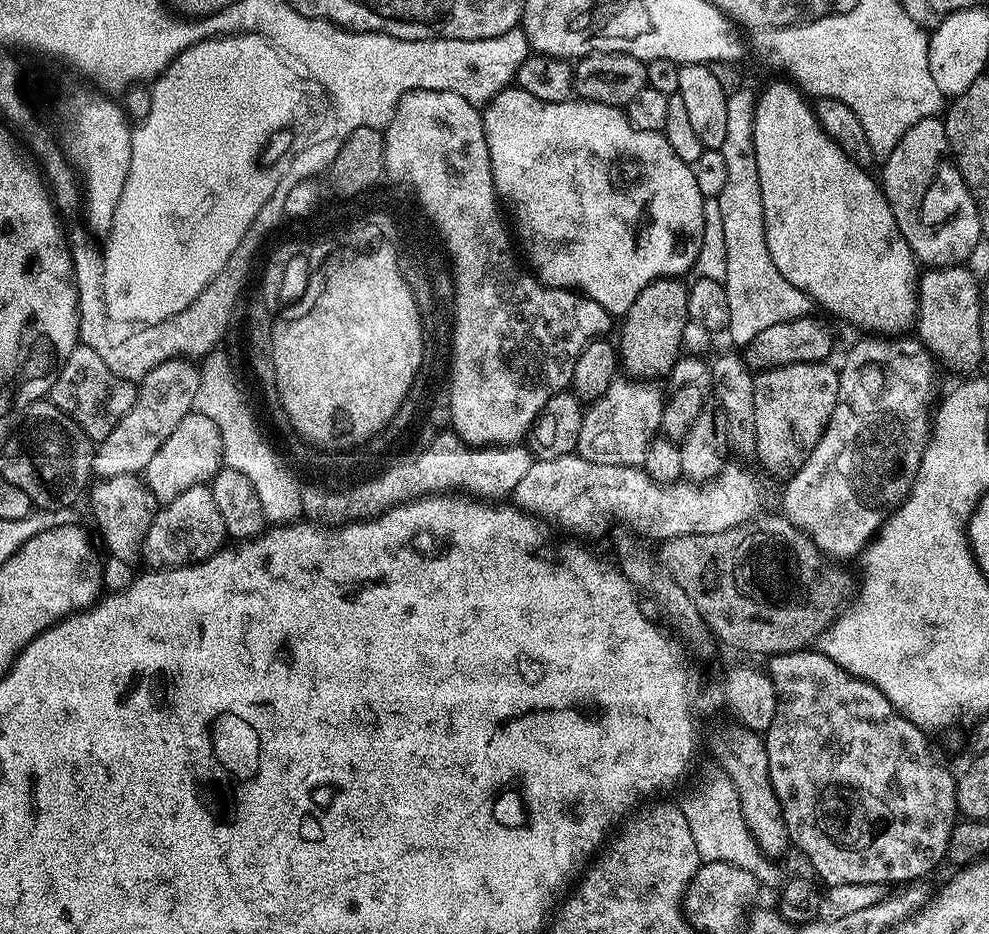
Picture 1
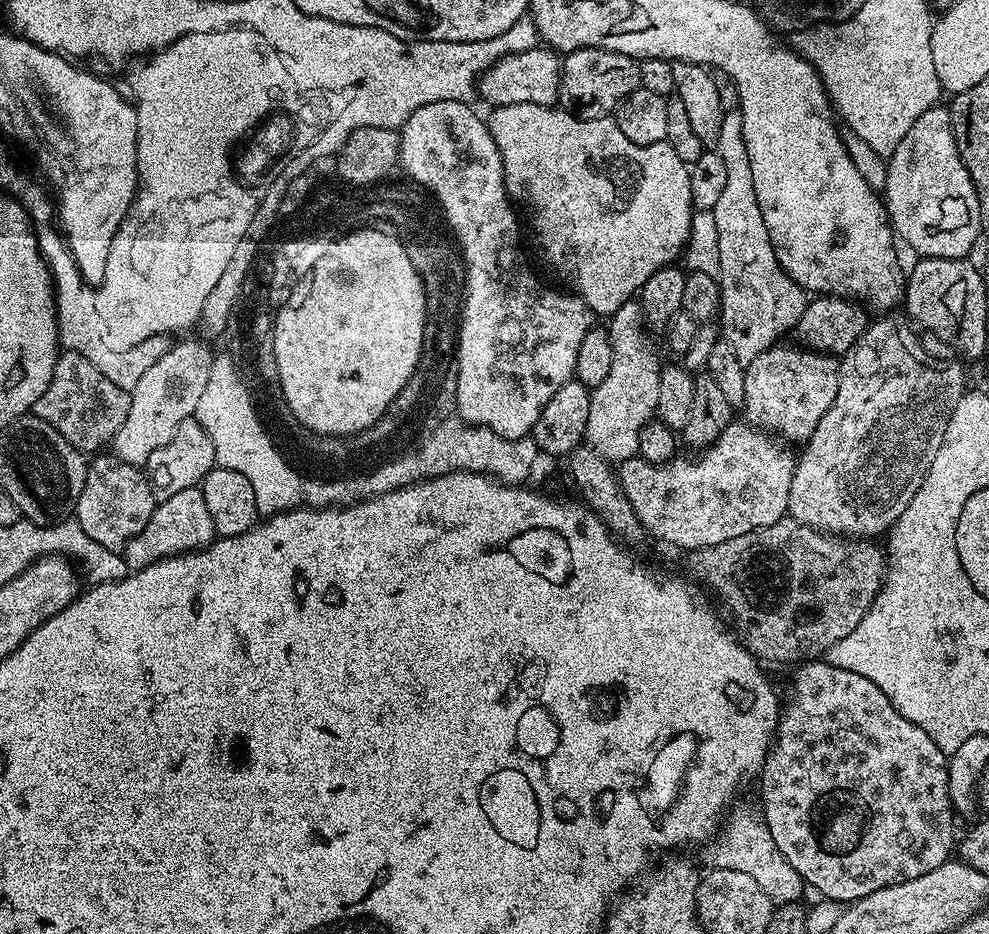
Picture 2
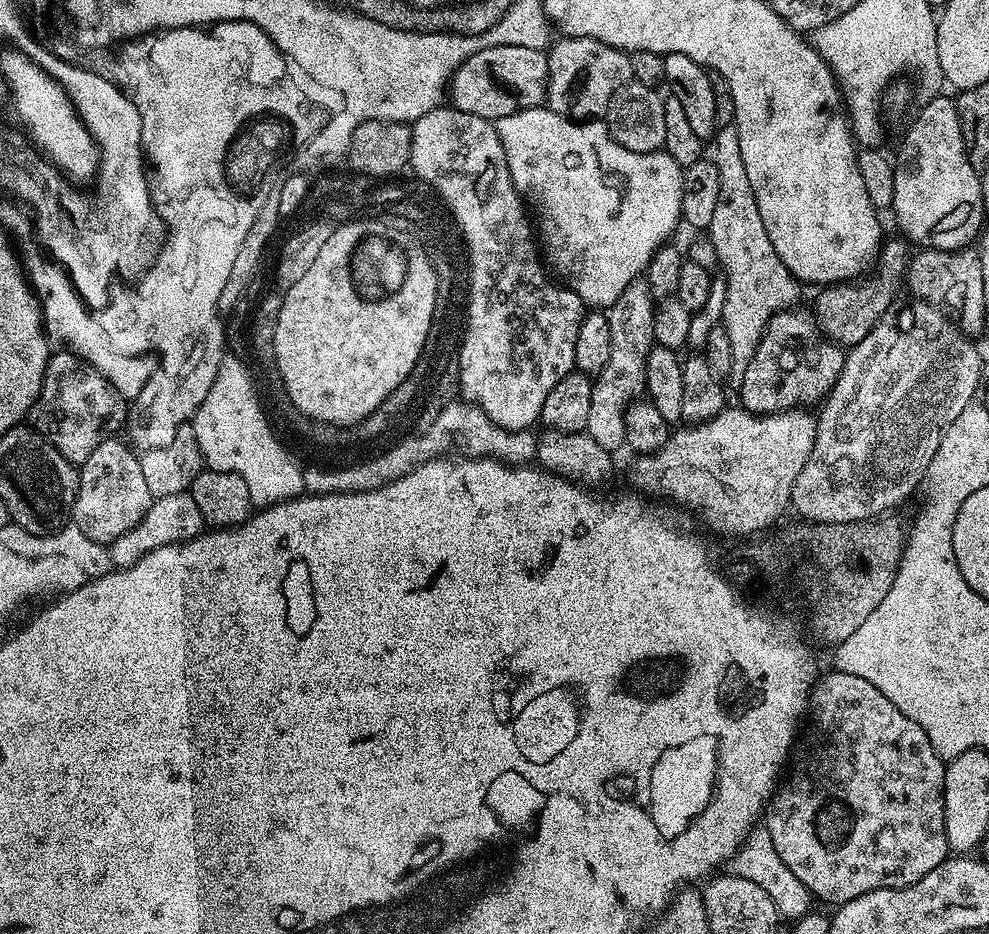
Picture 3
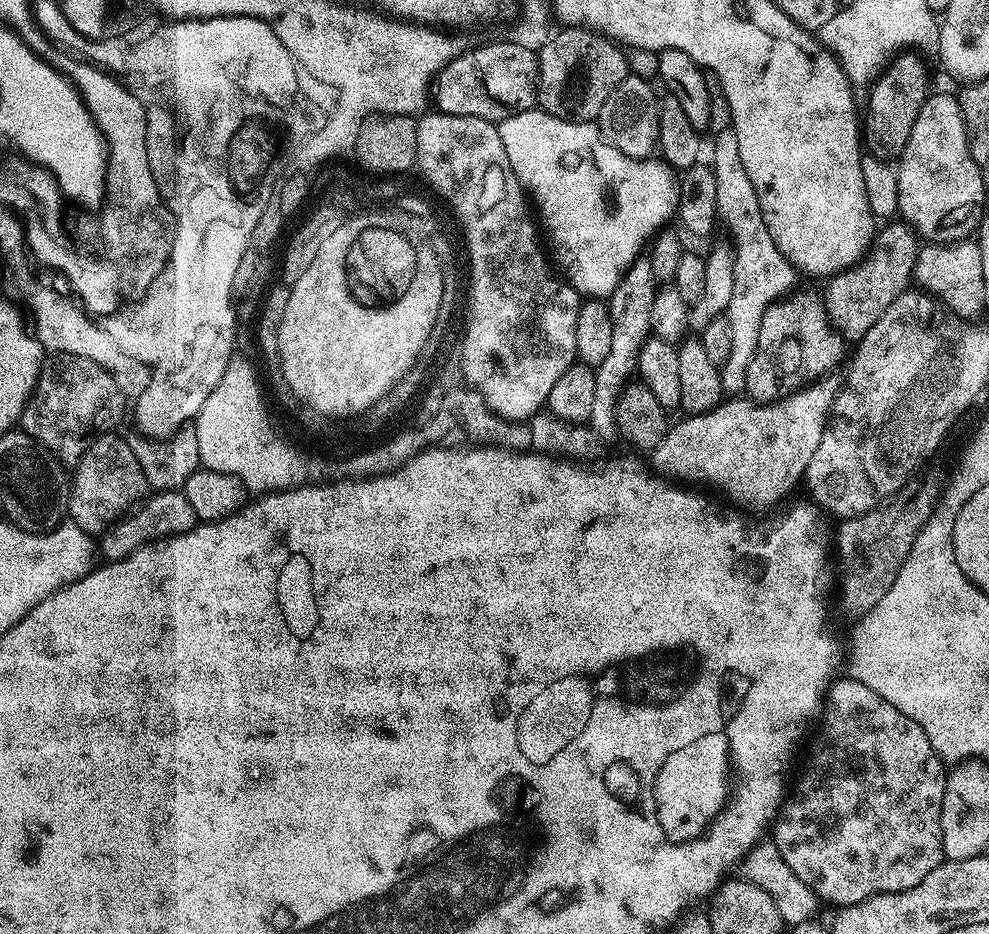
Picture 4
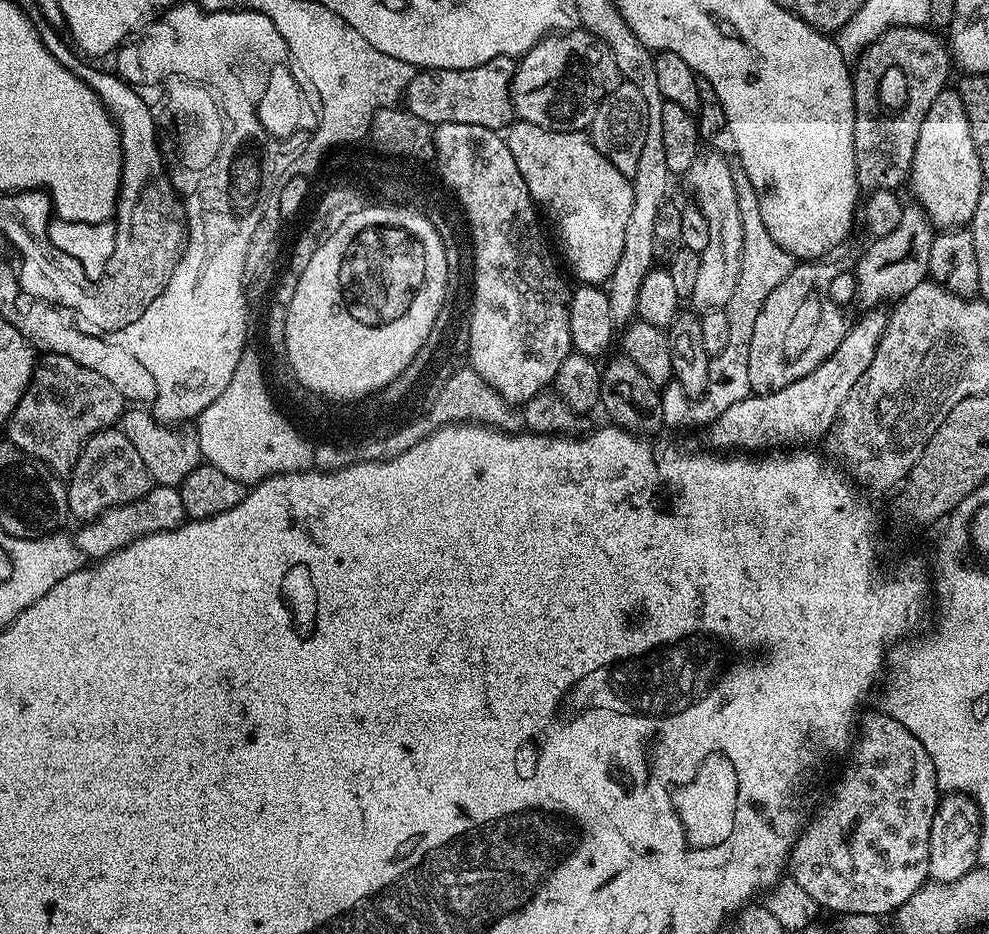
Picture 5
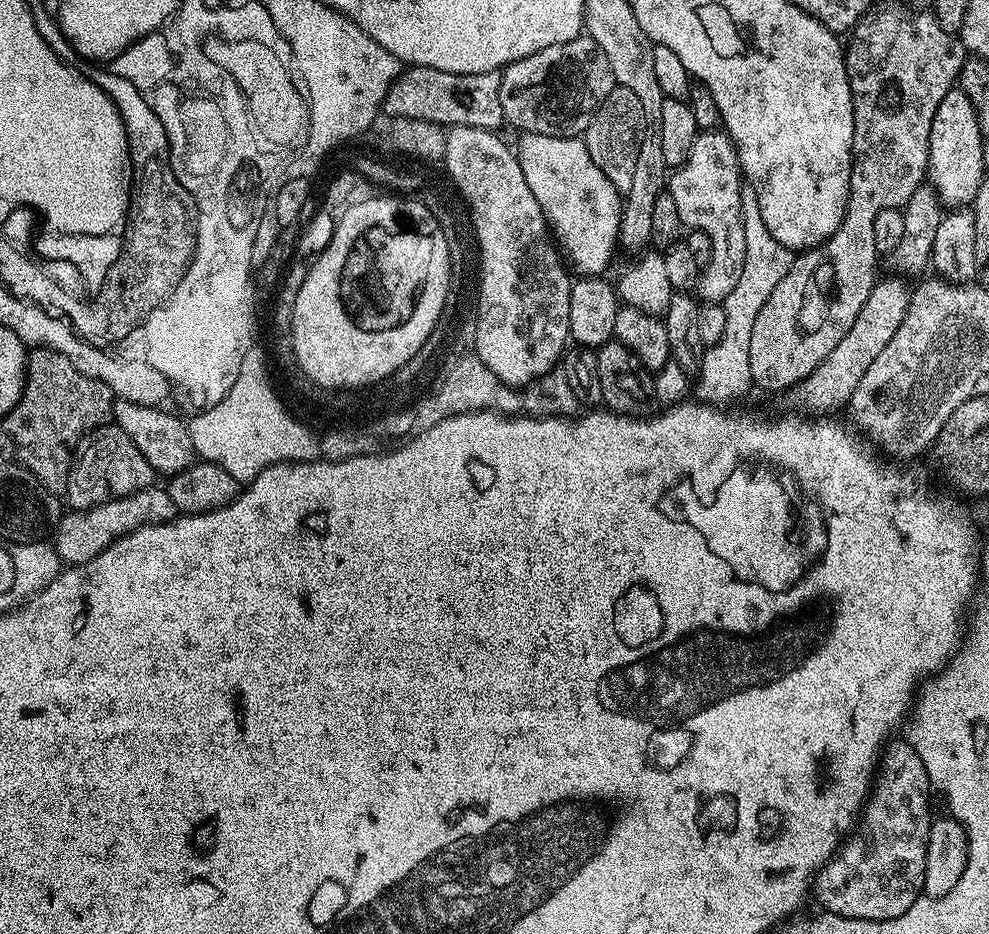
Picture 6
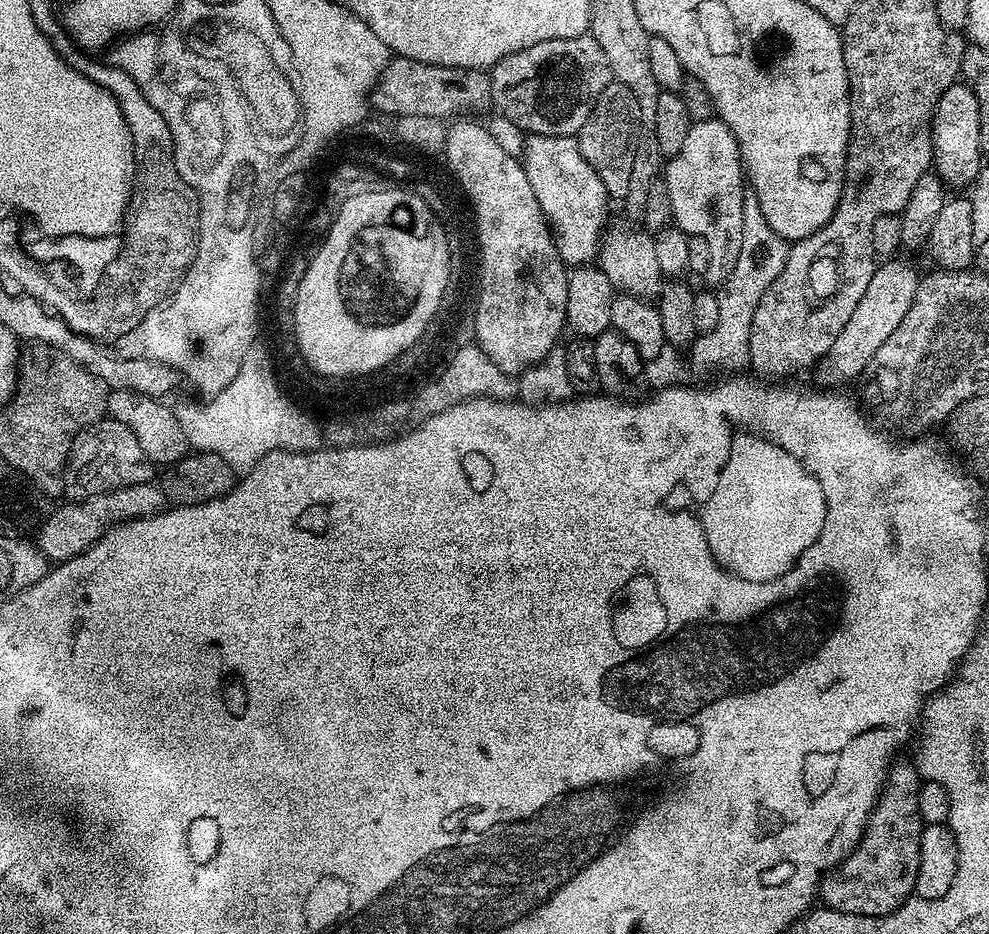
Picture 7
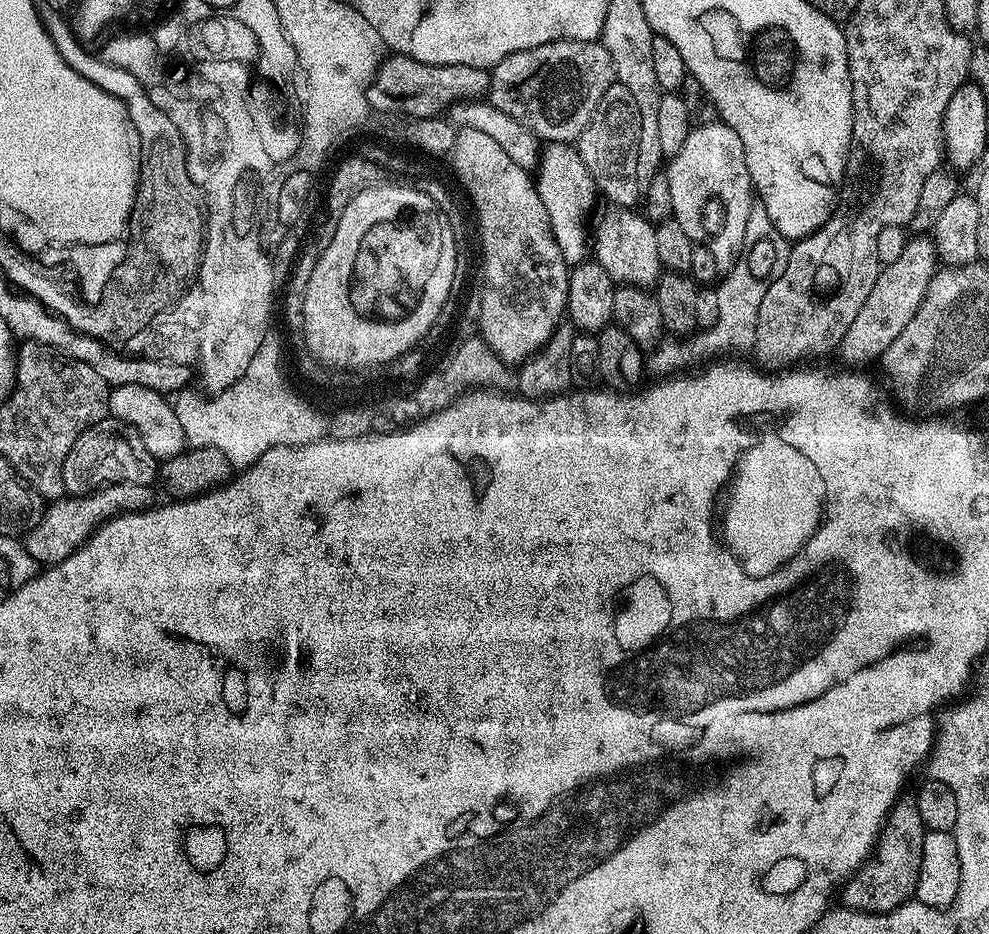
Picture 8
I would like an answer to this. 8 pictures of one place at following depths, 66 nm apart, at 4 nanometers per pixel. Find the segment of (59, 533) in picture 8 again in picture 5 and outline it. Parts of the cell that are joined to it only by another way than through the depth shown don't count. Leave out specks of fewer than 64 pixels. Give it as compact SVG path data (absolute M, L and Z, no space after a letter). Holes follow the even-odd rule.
M170 484L149 487L147 494L129 504L114 506L100 516L79 525L80 529L74 532L74 539L81 557L95 562L103 560L112 552L122 550L130 542L140 536L149 536L159 532L169 532L185 523L184 507L180 497L179 487Z

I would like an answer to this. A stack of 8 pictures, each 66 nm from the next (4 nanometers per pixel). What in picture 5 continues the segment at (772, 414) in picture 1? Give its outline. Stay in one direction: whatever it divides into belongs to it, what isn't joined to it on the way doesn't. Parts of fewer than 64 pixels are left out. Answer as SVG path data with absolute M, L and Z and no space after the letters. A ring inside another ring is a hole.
M800 262L793 267L770 298L762 302L754 335L750 338L750 386L753 393L782 390L798 378L806 378L810 370L822 366L846 338L850 320L836 305L832 291L836 288L836 268L828 262Z

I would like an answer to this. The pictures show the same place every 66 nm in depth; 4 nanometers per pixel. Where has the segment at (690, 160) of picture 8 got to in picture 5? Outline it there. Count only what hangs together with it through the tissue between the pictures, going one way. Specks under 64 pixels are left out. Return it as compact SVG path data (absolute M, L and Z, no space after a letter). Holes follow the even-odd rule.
M706 152L697 155L696 160L693 161L686 173L689 190L696 192L695 207L702 210L702 214L708 219L708 225L710 226L710 242L707 244L706 250L700 253L698 279L696 285L694 285L694 294L690 298L691 307L700 314L727 309L730 298L734 294L734 286L738 286L738 274L744 261L742 218L738 214L738 194L734 194L733 167L729 167L727 162L718 153Z

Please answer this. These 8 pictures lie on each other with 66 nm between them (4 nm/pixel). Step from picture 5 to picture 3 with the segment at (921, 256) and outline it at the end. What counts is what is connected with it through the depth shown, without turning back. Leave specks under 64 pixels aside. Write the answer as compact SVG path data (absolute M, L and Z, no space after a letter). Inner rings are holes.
M887 239L881 245L878 257L880 276L867 277L863 282L844 281L841 284L823 287L819 291L821 293L817 296L816 304L812 308L821 333L831 342L843 348L856 345L893 307L892 302L898 292L899 284L901 287L907 275L910 259L910 252L906 250L907 243L903 239L900 240L888 241Z

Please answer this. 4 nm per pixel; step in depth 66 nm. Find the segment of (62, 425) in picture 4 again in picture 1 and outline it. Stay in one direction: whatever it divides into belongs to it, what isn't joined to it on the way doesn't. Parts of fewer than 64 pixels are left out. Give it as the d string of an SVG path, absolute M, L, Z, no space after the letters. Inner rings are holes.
M77 343L76 347L72 349L70 358L66 358L59 365L56 380L52 383L52 389L48 391L47 399L62 414L70 417L80 430L88 435L89 440L99 442L106 439L114 430L114 426L118 426L118 422L122 422L124 415L132 409L137 391L137 385L133 381L124 380L110 370L110 367L102 362L98 354L94 350L90 350L90 346Z

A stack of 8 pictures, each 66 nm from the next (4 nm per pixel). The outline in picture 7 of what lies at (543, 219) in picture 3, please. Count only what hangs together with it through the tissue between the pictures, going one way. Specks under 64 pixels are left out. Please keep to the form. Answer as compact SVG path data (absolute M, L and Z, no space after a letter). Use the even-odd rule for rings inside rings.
M529 135L524 142L522 155L524 172L530 178L530 186L534 190L534 198L538 198L538 206L542 206L544 217L550 221L556 248L560 257L568 266L588 266L597 259L602 237L606 231L604 219L608 216L610 197L602 178L586 162L580 153L579 143L571 136L533 136Z

